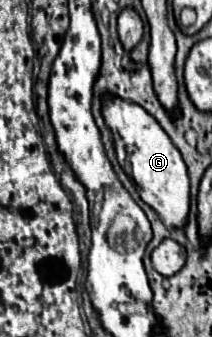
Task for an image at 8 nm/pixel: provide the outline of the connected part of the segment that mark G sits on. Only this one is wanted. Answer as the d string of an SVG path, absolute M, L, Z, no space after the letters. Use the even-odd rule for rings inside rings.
M113 95L103 99L101 113L113 135L117 161L123 171L127 171L129 163L129 177L135 181L139 197L159 213L167 227L183 227L189 213L189 177L185 161L169 135L141 105Z

